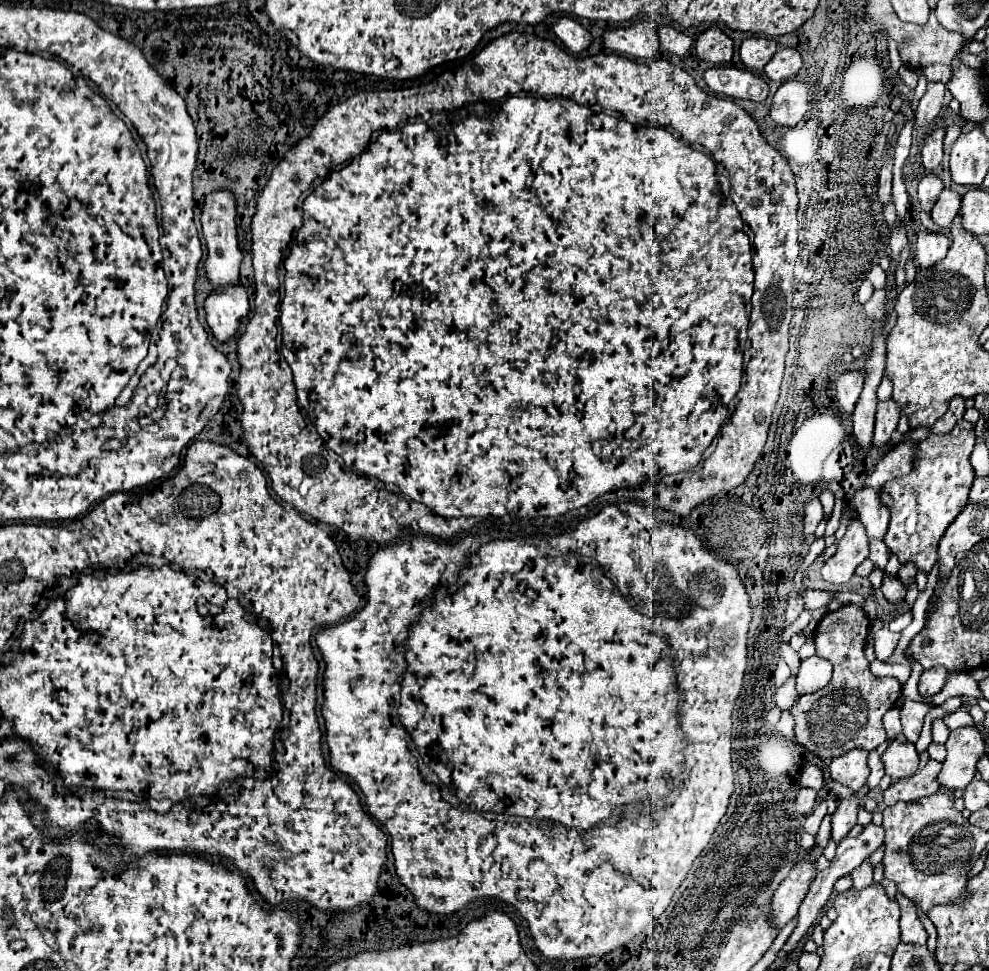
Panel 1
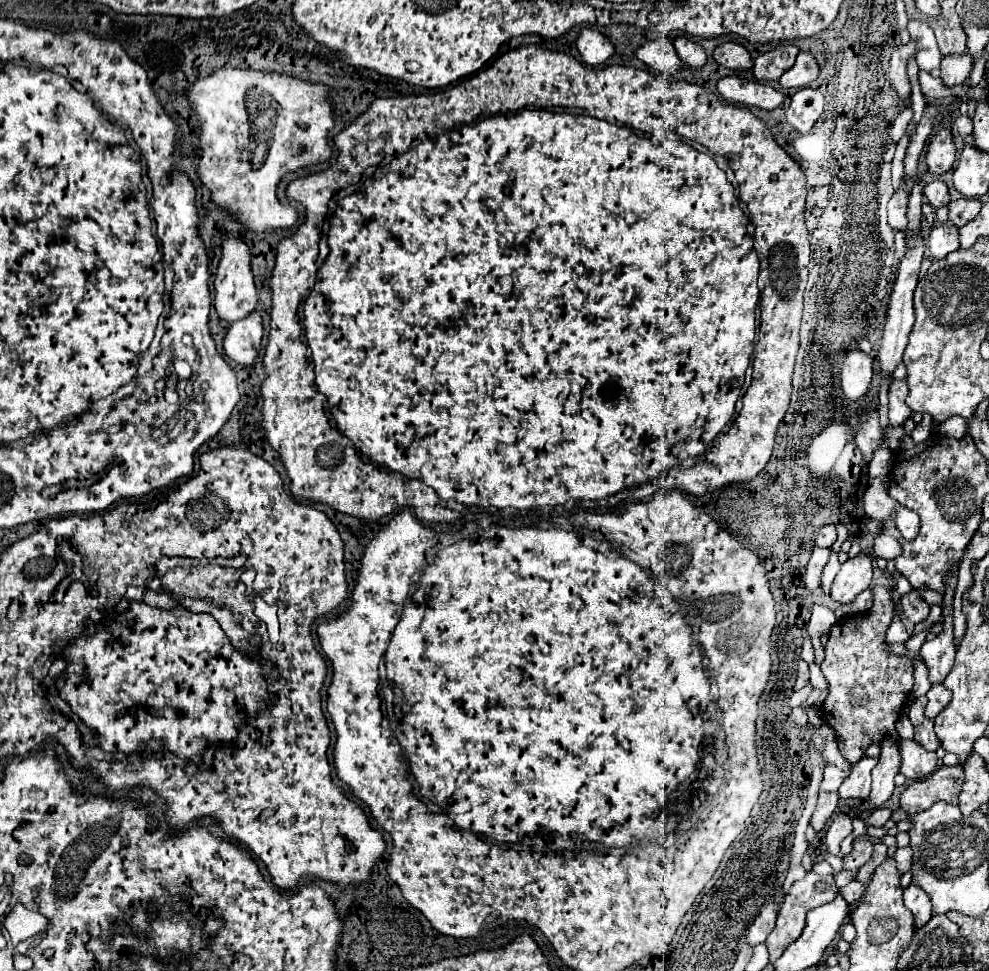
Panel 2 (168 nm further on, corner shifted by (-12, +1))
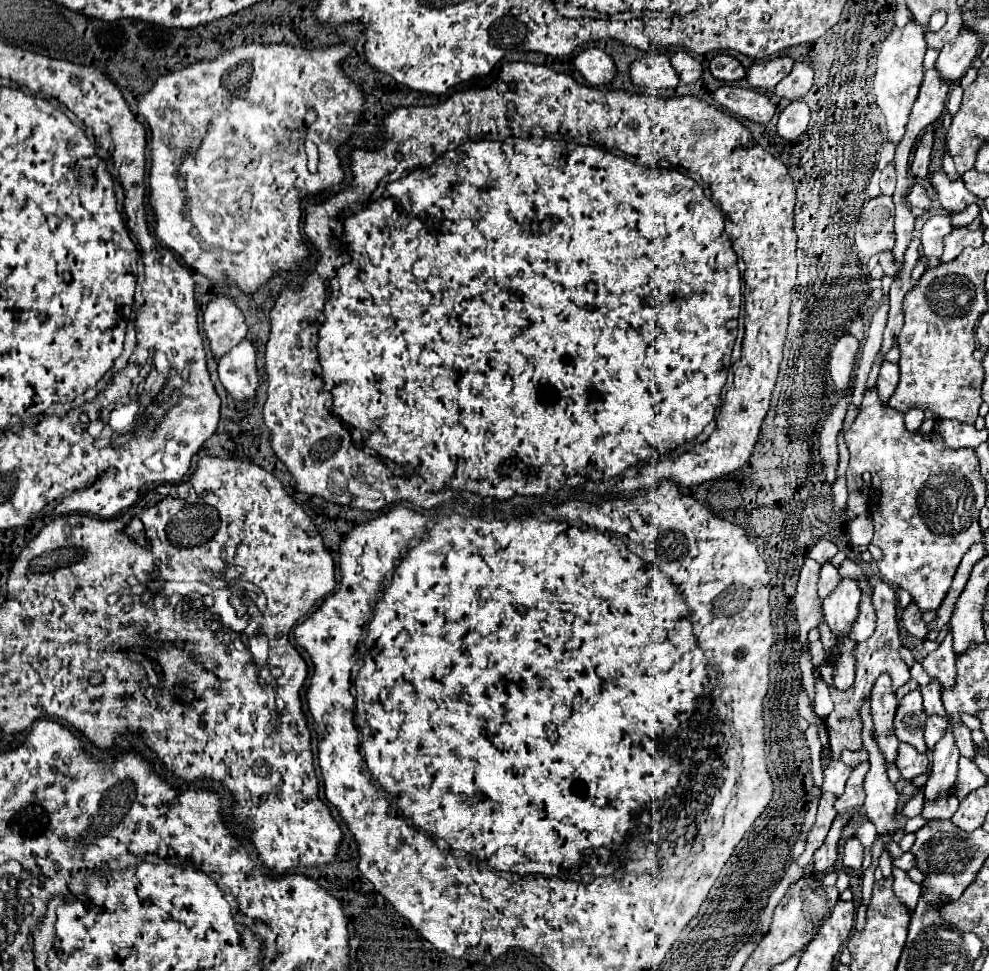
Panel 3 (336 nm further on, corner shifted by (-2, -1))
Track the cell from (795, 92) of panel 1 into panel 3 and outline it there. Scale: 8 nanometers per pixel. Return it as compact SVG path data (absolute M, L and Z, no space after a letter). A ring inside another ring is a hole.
M790 102L778 116L778 136L784 140L796 140L800 134L806 132L808 120L810 108L806 106L806 102Z

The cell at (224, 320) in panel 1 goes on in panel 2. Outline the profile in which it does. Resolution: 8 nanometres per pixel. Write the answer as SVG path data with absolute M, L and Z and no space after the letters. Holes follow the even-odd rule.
M250 312L250 316L236 320L228 326L228 334L224 338L224 352L228 358L242 366L252 366L254 358L260 350L262 340L262 318L258 312Z

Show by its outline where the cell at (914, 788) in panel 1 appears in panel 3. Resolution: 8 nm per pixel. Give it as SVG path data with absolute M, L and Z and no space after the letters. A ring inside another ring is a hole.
M946 792L942 794L936 802L926 802L924 804L924 810L922 810L922 816L926 820L950 820L952 814L958 810L958 798L952 794L952 792Z

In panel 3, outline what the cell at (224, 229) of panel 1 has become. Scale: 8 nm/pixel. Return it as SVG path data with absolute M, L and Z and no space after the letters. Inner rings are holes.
M214 296L204 312L204 332L214 358L222 358L248 336L248 326L232 298Z

